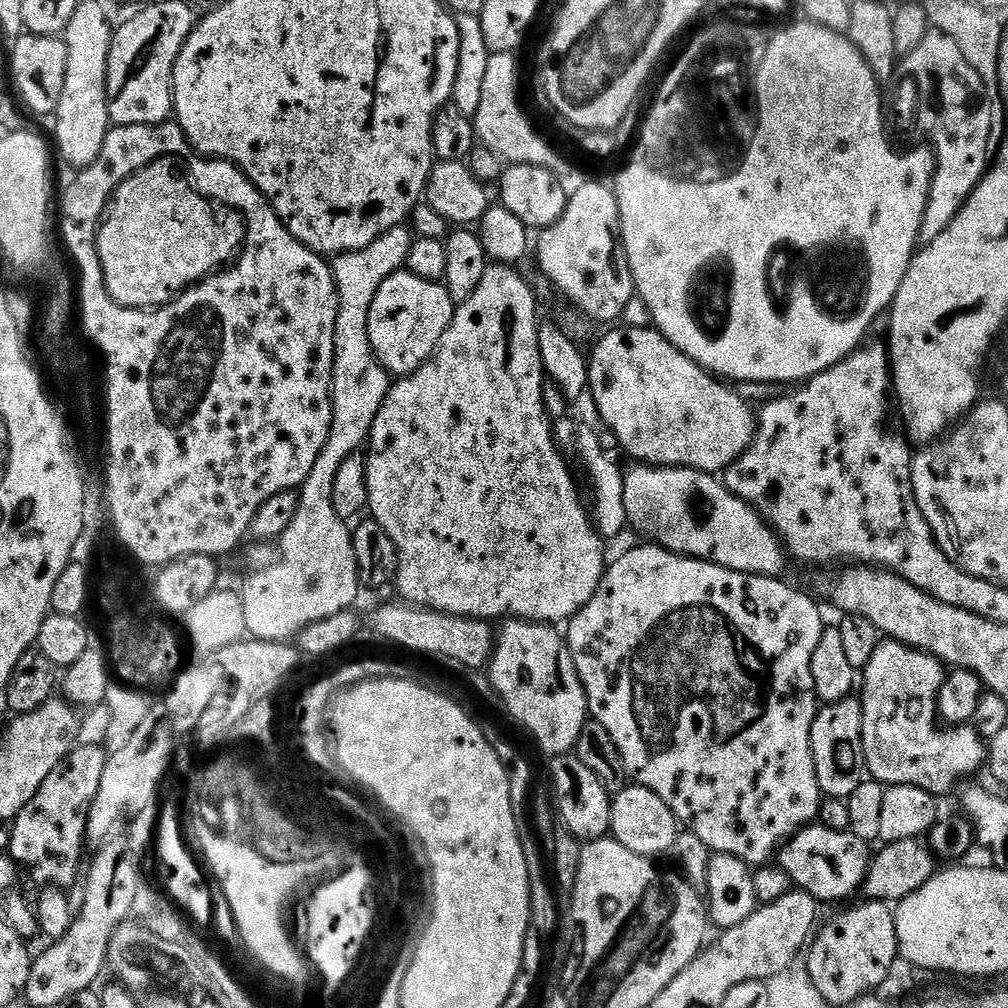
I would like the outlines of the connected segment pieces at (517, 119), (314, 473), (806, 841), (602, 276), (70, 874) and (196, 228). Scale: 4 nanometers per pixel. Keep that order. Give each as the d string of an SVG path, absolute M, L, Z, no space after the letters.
M510 52L491 53L484 66L478 92L476 112L473 111L473 124L477 139L511 164L542 166L561 178L568 178L571 166L564 162L551 146L530 126L518 100L518 68L516 56Z
M411 227L392 228L370 246L357 252L344 252L331 261L338 290L338 322L334 330L336 357L332 375L332 429L322 454L318 454L318 462L314 462L314 470L310 470L310 474L299 489L298 514L294 514L294 522L290 522L286 534L278 541L279 560L269 569L251 573L244 588L242 587L242 606L246 610L247 635L253 640L291 641L299 637L301 630L306 626L322 618L330 618L339 612L349 611L353 607L356 595L362 592L352 545L352 532L346 521L338 514L338 510L334 510L334 474L338 474L338 469L342 466L342 462L346 462L346 458L357 455L367 445L368 438L372 434L374 418L388 393L390 373L380 365L370 346L368 329L370 306L374 306L374 294L378 294L382 282L386 282L386 278L390 278L407 265L413 239L414 232Z
M813 822L785 840L778 849L778 864L801 892L808 892L817 902L844 900L858 892L870 863L869 845L851 832L826 830Z
M596 180L582 185L569 195L562 218L543 229L539 236L540 241L534 244L534 260L536 256L541 270L548 275L545 276L547 283L589 321L601 320L608 325L619 321L626 310L626 302L636 295L636 283L620 238L620 207L615 187Z
M80 744L54 770L49 777L38 787L38 792L22 807L21 812L11 821L12 837L8 840L6 852L21 869L36 883L36 886L55 886L63 890L71 889L76 875L81 875L80 859L84 856L84 844L88 835L88 815L98 798L98 790L102 786L102 778L106 770L109 753L101 746L86 746Z
M164 156L126 178L116 192L104 223L100 225L99 234L94 237L95 259L100 265L104 288L108 291L105 292L107 299L116 301L124 308L151 310L166 306L180 293L187 292L200 281L221 271L241 251L246 231L243 212L224 206L216 216L213 201L196 191L181 165L179 168L176 164L179 164L177 157Z

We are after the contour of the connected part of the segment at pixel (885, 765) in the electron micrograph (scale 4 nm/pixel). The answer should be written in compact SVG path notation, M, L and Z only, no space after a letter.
M881 639L876 649L868 655L862 669L858 699L864 766L871 779L885 786L918 786L918 790L926 790L932 796L943 798L959 780L985 767L986 744L975 727L941 726L938 723L936 699L945 675L945 665L936 657L918 648L908 648L896 640Z

